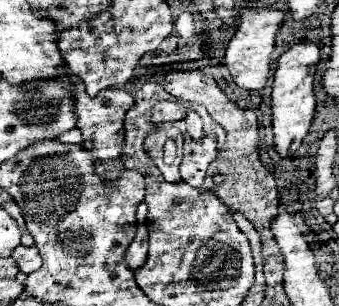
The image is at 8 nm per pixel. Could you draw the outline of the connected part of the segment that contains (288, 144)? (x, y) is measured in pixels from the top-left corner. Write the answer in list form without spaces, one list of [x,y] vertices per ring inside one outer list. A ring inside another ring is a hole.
[[[310,41],[292,45],[278,59],[272,83],[272,129],[274,129],[274,145],[280,157],[292,157],[312,125],[316,113],[314,77],[318,63],[320,63],[320,47]]]

